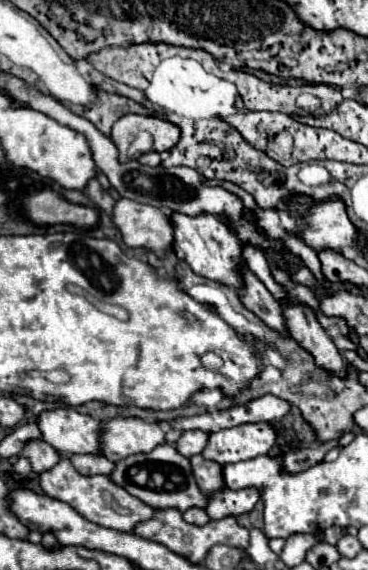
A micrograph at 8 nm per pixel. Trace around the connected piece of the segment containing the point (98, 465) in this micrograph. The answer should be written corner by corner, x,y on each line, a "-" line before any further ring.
85,453
85,455
71,455
73,467
81,475
109,475
113,471
113,461
105,459
103,455
95,453

